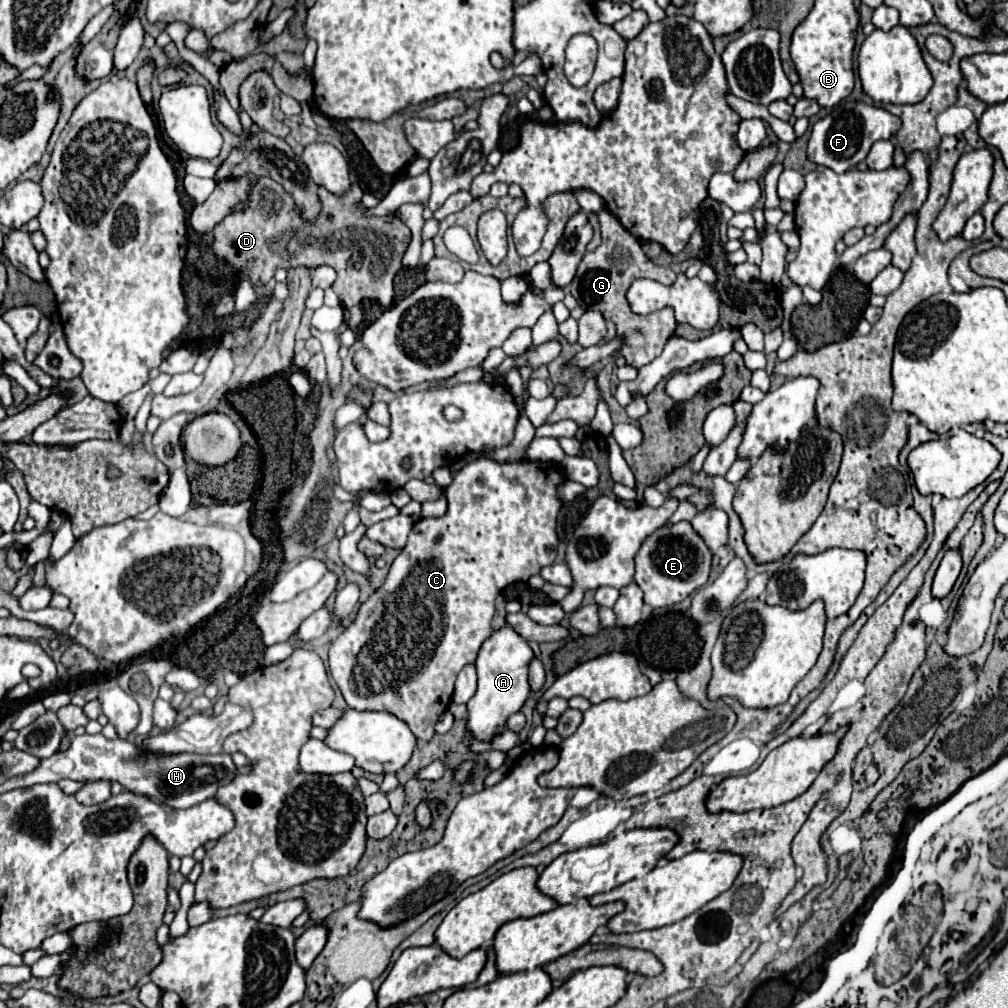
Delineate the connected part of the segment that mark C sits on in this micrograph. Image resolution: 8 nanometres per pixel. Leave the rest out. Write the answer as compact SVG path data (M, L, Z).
M474 460L470 464L466 464L456 476L452 486L446 488L446 500L448 500L448 512L442 518L422 518L412 526L412 532L408 536L408 544L406 548L396 556L396 560L392 562L390 574L386 578L386 582L366 600L362 602L358 614L350 620L350 624L338 634L338 638L332 642L330 648L330 668L332 668L332 678L336 682L336 686L340 688L346 704L354 710L384 710L394 714L396 718L400 718L402 722L408 724L408 728L414 732L416 738L420 740L432 740L434 736L434 726L440 718L440 714L448 708L452 692L454 692L454 680L458 676L458 672L462 670L462 666L476 662L478 658L478 650L484 644L484 640L490 638L492 628L492 616L494 616L494 598L500 594L502 588L514 584L514 582L526 582L530 576L538 574L540 568L548 566L554 562L556 558L556 548L558 548L558 536L556 536L556 516L558 510L562 508L562 502L556 496L558 486L566 480L564 470L560 464L552 464L552 462L518 462L518 464L498 464L494 460Z

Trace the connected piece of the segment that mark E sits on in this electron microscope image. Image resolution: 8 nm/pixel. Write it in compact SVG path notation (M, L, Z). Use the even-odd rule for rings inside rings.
M678 522L674 526L658 528L636 554L636 584L644 592L644 602L652 608L672 606L690 596L696 588L708 582L712 552L704 540L694 532L690 522Z

